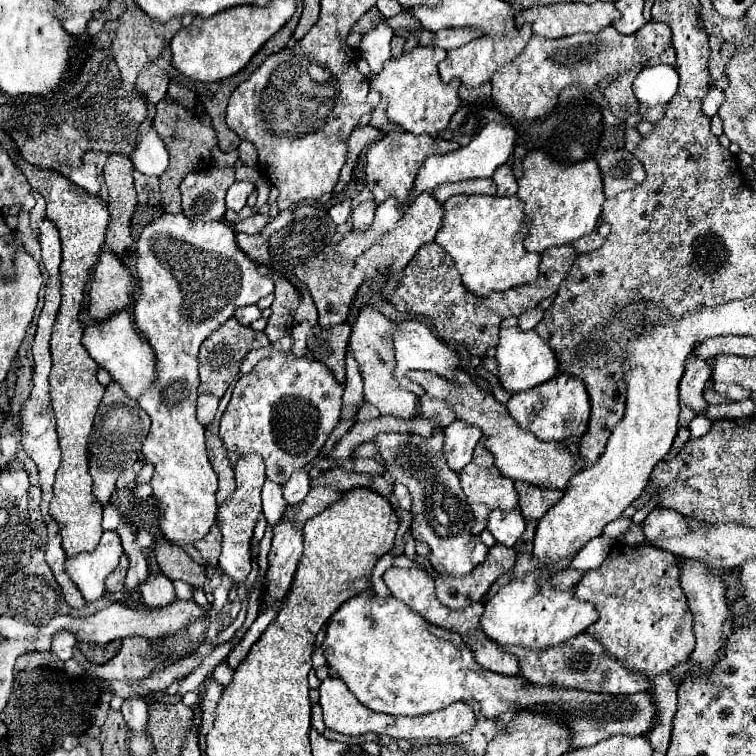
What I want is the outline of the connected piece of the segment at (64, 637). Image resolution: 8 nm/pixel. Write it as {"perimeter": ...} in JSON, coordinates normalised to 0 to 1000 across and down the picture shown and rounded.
{"perimeter":[[[90,835],[74,837],[71,851],[69,851],[69,861],[71,861],[82,874],[90,874],[90,872],[95,869],[98,853],[101,853],[101,845],[95,843],[95,837],[90,837]]]}

